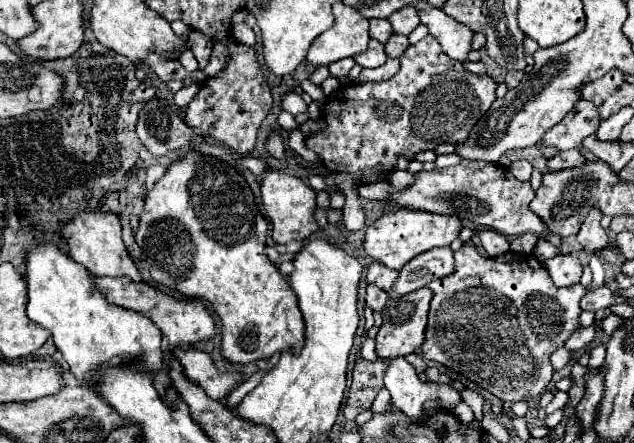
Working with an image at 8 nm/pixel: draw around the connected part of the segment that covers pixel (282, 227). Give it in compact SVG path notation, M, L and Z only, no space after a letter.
M264 171L262 173L262 183L260 183L260 191L262 191L262 203L266 209L266 217L272 225L272 239L274 243L288 243L292 239L308 239L316 229L316 221L312 219L312 213L316 209L316 193L310 185L306 185L300 177L288 175L284 171Z

